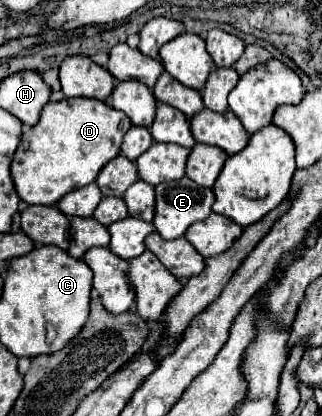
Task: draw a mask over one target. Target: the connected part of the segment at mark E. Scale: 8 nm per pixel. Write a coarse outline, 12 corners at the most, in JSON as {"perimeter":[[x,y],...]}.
{"perimeter":[[189,177],[155,187],[153,225],[183,237],[211,215],[213,189]]}

